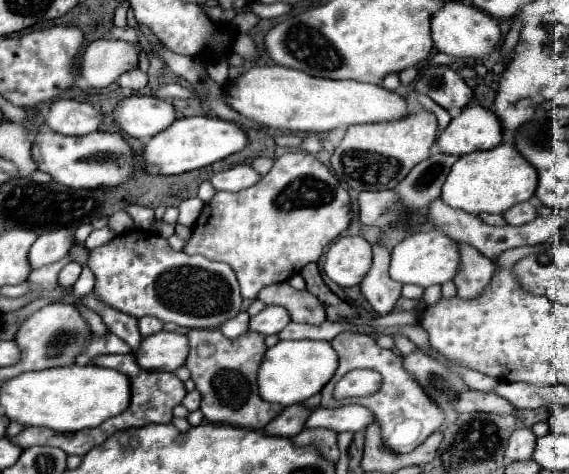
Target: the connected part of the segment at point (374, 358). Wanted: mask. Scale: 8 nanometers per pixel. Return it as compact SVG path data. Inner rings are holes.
M345 331L345 333L339 333L333 341L331 341L333 349L337 351L339 355L339 369L337 373L333 375L333 379L321 389L321 407L327 407L327 409L335 409L335 407L341 407L341 405L349 405L349 403L357 403L357 405L363 405L367 407L379 427L381 427L381 439L383 443L393 451L393 453L409 453L413 451L415 447L419 447L431 433L435 433L443 421L445 421L445 413L435 405L431 403L431 399L425 395L425 391L421 391L419 383L409 379L409 373L403 369L403 361L401 357L397 357L391 349L381 349L377 347L375 339L371 339L369 335L361 335L361 333L351 333L351 331ZM353 369L375 369L383 375L383 387L379 393L371 395L371 397L351 397L351 399L343 399L343 401L335 401L331 397L333 393L333 387L335 383L349 371Z

